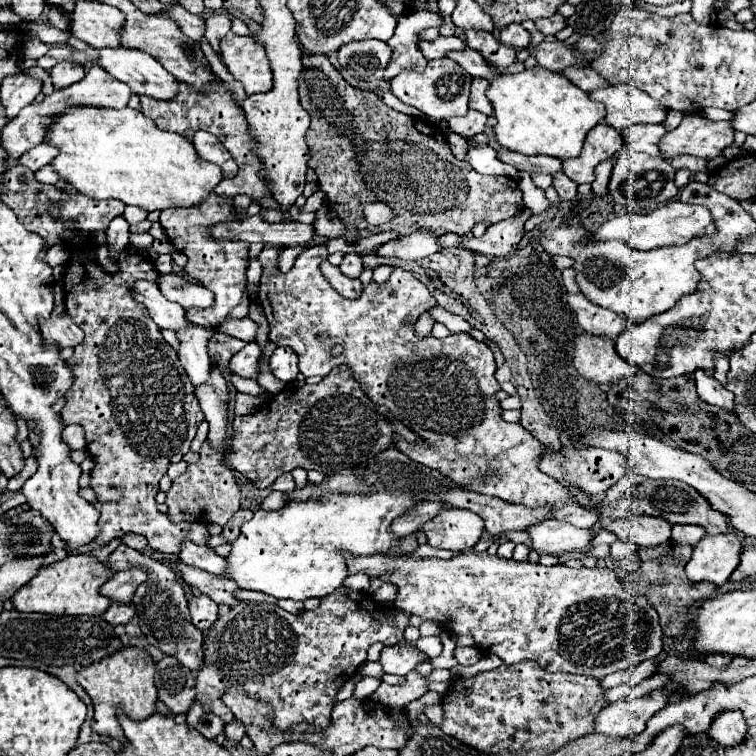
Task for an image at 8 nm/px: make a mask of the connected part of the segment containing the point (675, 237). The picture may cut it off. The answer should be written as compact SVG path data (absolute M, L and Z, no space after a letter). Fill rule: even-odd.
M669 201L661 207L657 207L651 213L645 215L621 215L615 217L607 223L603 223L591 237L591 241L611 241L611 239L621 239L629 247L639 249L639 251L651 251L667 245L683 245L693 237L701 235L713 235L715 225L711 219L711 213L703 205L687 205L681 201Z

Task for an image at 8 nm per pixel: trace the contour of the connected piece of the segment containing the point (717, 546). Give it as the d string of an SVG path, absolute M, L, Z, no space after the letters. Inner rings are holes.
M733 531L725 535L705 535L693 547L693 555L685 565L689 581L723 585L739 565L741 549L741 541Z

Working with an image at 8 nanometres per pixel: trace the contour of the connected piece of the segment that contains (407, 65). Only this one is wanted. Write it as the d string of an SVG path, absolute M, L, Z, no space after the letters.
M413 11L409 15L401 15L397 19L395 35L387 41L393 47L393 57L383 77L391 79L405 69L423 71L427 67L427 59L423 57L423 53L419 53L419 35L427 27L441 27L441 23L441 15L431 11Z

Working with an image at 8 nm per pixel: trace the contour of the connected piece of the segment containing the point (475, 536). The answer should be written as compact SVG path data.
M445 509L439 517L423 525L427 543L439 549L467 551L471 549L483 533L483 519L469 509Z

